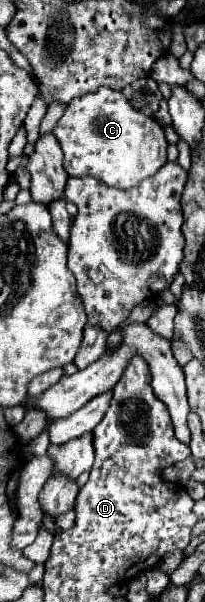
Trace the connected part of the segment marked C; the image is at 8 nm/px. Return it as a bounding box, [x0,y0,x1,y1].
[53,86,167,190]

